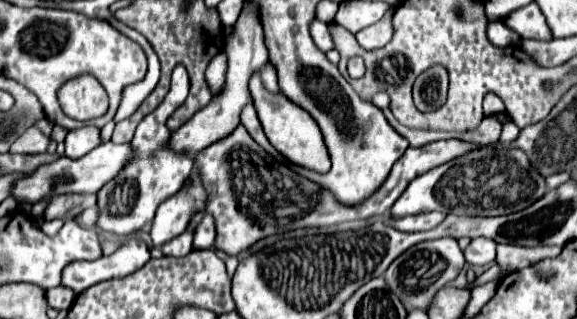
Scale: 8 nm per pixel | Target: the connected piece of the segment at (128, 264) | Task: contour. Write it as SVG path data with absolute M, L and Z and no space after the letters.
M128 239L118 251L108 257L100 257L98 261L78 261L64 269L62 285L74 289L74 293L82 293L94 283L106 279L118 279L138 271L150 259L150 249L142 239Z

